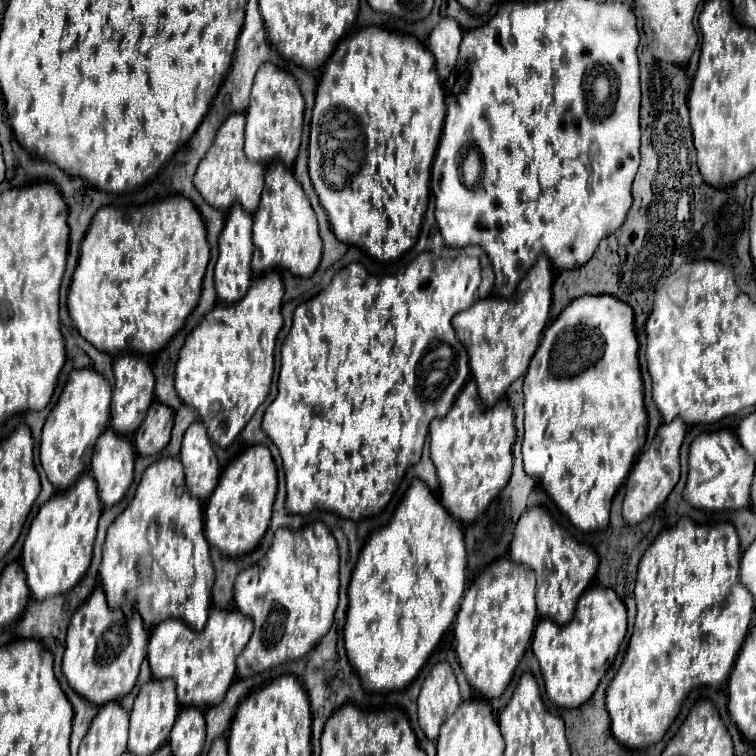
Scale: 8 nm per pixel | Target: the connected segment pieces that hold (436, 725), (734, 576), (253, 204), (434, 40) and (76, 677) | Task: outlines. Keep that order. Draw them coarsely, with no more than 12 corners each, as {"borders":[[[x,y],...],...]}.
{"borders":[[[437,662],[417,698],[419,726],[431,742],[459,708],[459,684]],[[681,518],[641,558],[607,688],[611,732],[657,744],[723,686],[755,600],[731,522]],[[231,114],[199,162],[195,188],[221,212],[255,212],[265,164],[243,154],[245,114]],[[443,18],[429,36],[435,68],[445,80],[459,56],[463,30]],[[95,588],[71,618],[63,674],[91,704],[127,696],[147,656],[139,616]]]}

